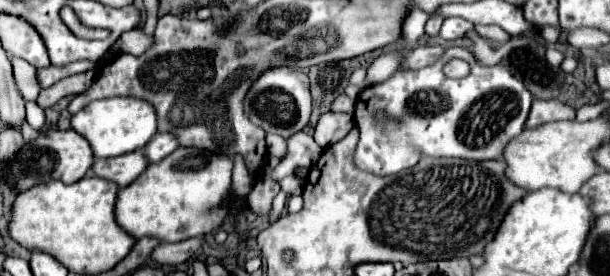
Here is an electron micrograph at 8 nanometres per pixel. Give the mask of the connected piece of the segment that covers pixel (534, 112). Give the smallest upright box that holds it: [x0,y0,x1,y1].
[526,100,576,128]

